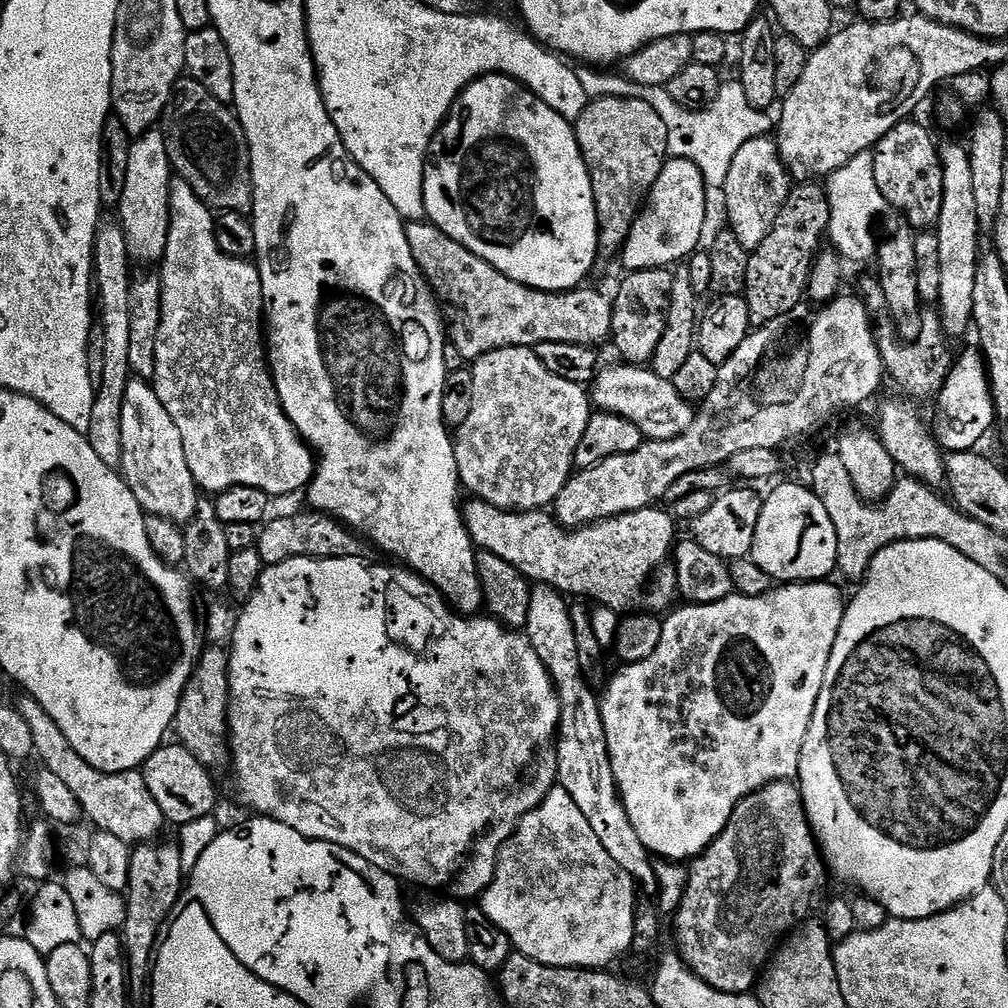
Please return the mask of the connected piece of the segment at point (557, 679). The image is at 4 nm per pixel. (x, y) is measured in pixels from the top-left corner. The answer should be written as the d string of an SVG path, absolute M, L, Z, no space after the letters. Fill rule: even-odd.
M536 584L531 591L530 610L526 610L522 631L530 646L534 646L534 654L542 658L542 666L546 666L560 699L560 727L555 743L559 787L564 788L570 798L574 798L574 806L582 810L586 822L590 822L594 834L598 834L598 842L606 846L606 854L610 854L610 858L614 858L622 870L630 873L641 889L652 888L658 884L654 860L642 838L638 838L634 826L630 826L630 818L620 801L614 770L608 757L600 700L597 693L596 696L592 693L595 692L593 685L583 676L579 665L569 601L565 593L556 591L549 584Z

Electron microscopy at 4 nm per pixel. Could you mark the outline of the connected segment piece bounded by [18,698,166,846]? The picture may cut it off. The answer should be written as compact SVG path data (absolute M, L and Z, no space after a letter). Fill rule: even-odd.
M24 698L24 701L19 702L18 709L30 726L35 755L40 755L39 763L70 786L71 793L80 803L83 815L92 819L97 829L114 834L129 846L139 846L159 837L156 835L159 834L160 827L165 827L166 821L158 802L154 802L154 794L146 790L143 771L110 774L94 770L94 766L90 766L90 762L86 762L82 754L78 754L74 746L70 746L70 742L66 742L66 734L62 734L58 722L54 722L54 718L50 718L50 714L42 710L37 700Z

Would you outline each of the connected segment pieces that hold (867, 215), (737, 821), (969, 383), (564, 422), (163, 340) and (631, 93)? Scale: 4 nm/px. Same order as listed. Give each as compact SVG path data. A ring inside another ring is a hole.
M863 152L833 172L829 176L826 191L828 193L831 220L828 231L828 240L834 244L833 251L845 261L870 261L877 255L878 238L872 234L872 228L880 212L887 207L877 182L874 181L874 154Z
M776 780L772 784L762 786L757 792L751 792L742 802L738 802L734 814L722 830L722 834L718 834L714 843L703 854L691 861L690 867L692 869L688 872L688 885L684 888L684 897L680 900L680 913L676 916L676 940L680 943L679 955L695 976L702 978L702 982L714 986L716 990L722 990L726 994L751 993L757 987L758 973L767 965L781 941L813 915L812 903L816 900L820 879L826 876L822 856L818 851L818 842L808 823L808 816L804 813L804 798L800 794L799 787L792 780Z
M975 347L972 348L955 357L948 376L940 384L940 413L930 420L931 434L945 453L973 451L976 443L991 430L992 423L996 424L998 420L984 358Z
M499 348L493 352L487 352L477 360L471 361L470 371L474 378L474 404L470 406L470 414L467 415L466 422L462 422L462 426L455 429L454 432L456 461L458 462L461 485L467 491L469 488L475 499L484 500L490 506L498 506L508 512L534 512L555 505L558 494L562 494L566 482L574 475L576 451L586 434L586 426L594 411L594 405L585 385L566 382L566 378L558 378L558 374L550 374L550 370L546 370L546 366L542 366L542 362L536 357L532 348Z
M173 179L172 197L170 198L170 224L164 257L158 262L158 279L160 281L160 325L154 346L154 374L150 381L152 389L158 394L158 402L166 406L166 414L174 418L174 426L178 426L178 434L182 434L182 450L186 450L186 466L190 466L190 474L196 479L197 485L205 493L219 494L232 487L256 487L267 492L269 497L288 496L291 492L307 489L316 475L318 467L314 459L313 449L305 444L296 432L296 427L284 412L282 402L278 398L276 383L268 366L266 351L266 321L264 319L264 295L262 294L262 278L255 263L251 259L239 260L228 256L216 241L216 222L213 209L208 208L196 197L194 190L185 180Z
M592 66L577 69L578 82L582 85L589 99L602 97L638 98L649 102L658 111L659 117L666 125L667 150L673 158L689 159L698 166L703 180L709 189L720 190L725 184L726 175L738 150L756 137L769 135L773 129L772 122L763 109L752 106L746 98L745 90L738 80L721 83L718 97L710 106L692 109L678 106L667 90L667 87L646 87L641 83L629 80L621 73L608 74Z

